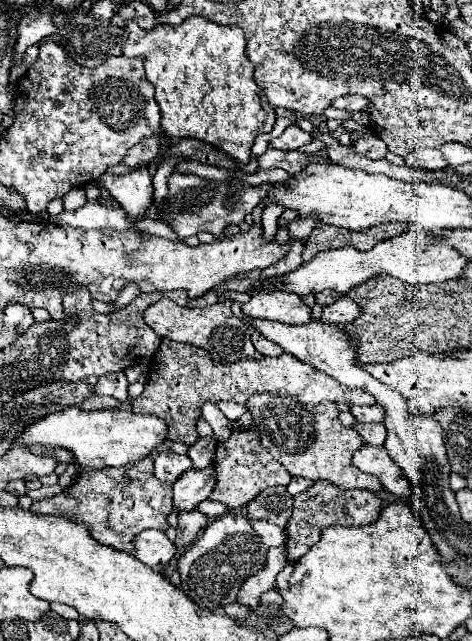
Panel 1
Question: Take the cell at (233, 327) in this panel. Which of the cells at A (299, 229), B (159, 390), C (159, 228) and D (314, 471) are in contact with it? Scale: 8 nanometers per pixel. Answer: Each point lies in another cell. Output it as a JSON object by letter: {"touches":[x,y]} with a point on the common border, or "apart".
{"A":"apart","B":{"touches":[205,350]},"C":"apart","D":"apart"}

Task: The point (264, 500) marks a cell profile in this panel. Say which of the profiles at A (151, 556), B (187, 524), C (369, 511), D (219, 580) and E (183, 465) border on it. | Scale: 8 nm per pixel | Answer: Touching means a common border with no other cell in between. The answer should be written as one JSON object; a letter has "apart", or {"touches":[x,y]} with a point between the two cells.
{"A":"apart","B":"apart","C":{"touches":[291,511]},"D":{"touches":[246,516]},"E":"apart"}

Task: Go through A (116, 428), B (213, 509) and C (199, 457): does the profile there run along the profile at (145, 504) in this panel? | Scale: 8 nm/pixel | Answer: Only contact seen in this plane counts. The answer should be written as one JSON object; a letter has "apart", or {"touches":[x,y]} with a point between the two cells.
{"A":{"touches":[115,466]},"B":"apart","C":"apart"}

